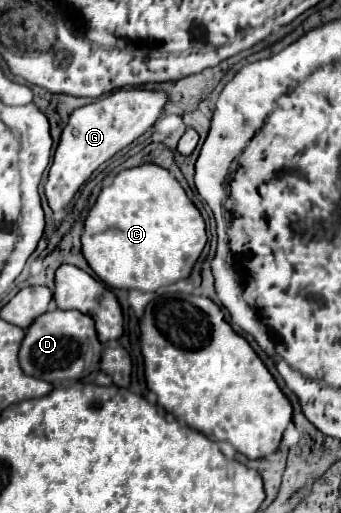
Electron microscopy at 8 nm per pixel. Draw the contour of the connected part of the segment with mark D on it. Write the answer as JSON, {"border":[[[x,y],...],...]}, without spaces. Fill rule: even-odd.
{"border":[[[52,310],[44,316],[38,316],[34,324],[24,334],[20,346],[20,366],[28,376],[46,380],[52,386],[58,386],[66,380],[80,380],[88,376],[100,362],[102,344],[98,342],[94,320],[78,310]]]}

